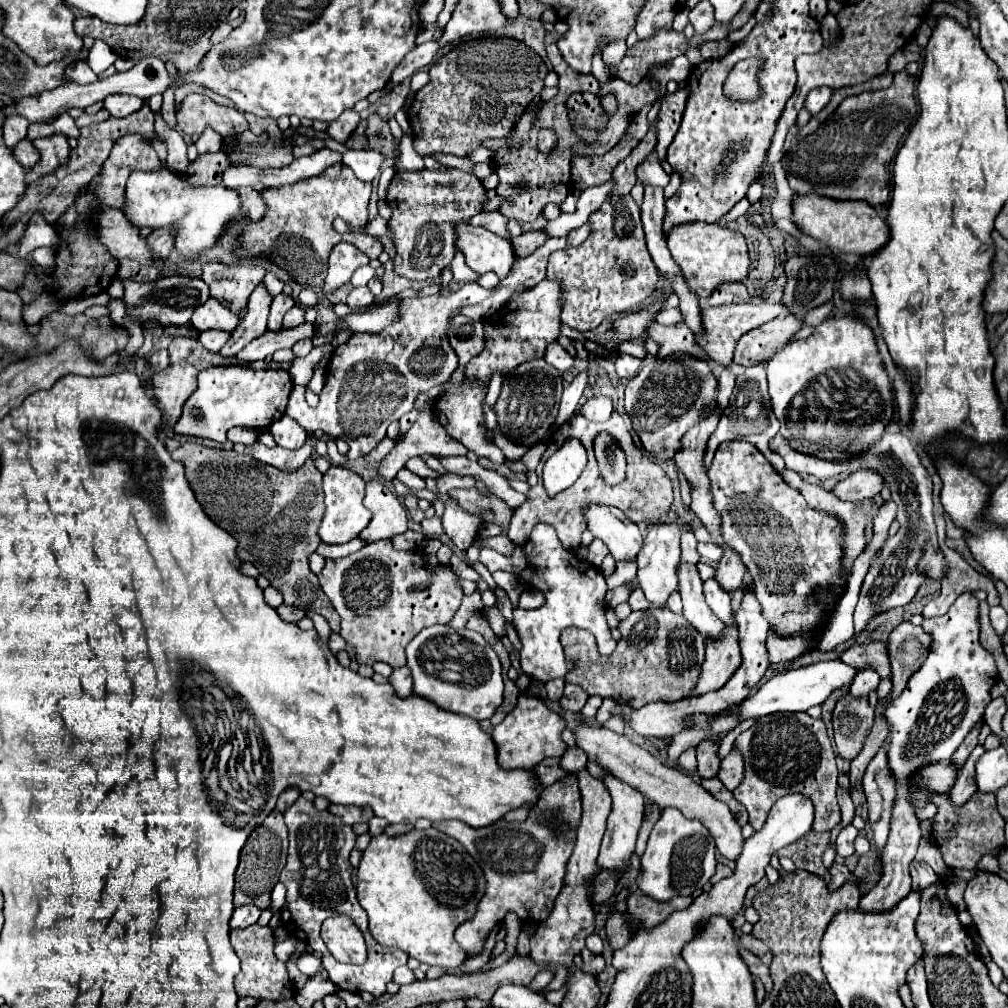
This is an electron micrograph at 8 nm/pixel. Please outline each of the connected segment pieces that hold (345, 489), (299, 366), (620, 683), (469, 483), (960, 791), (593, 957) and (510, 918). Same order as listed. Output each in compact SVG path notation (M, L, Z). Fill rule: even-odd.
M330 466L330 470L324 474L324 504L326 504L326 512L320 524L320 538L326 544L346 544L352 538L358 538L358 534L368 526L372 514L362 506L362 498L364 498L364 480L346 468L340 466Z
M332 346L314 348L308 356L304 356L304 358L294 358L294 360L292 360L292 368L290 368L288 372L290 372L294 384L308 384L308 382L310 382L310 378L312 378L312 374L314 374L314 366L318 364L318 360L322 358L322 354L324 354L328 348L332 348Z
M664 606L664 610L660 608L648 608L642 612L632 612L626 620L620 622L620 642L616 646L616 650L606 658L600 652L596 652L596 648L580 648L580 630L578 628L568 628L562 634L562 646L564 646L564 654L566 658L574 664L574 668L564 676L566 682L574 682L578 686L582 686L590 696L598 694L602 698L610 696L622 704L630 704L632 708L642 708L650 702L674 702L680 698L686 698L688 694L692 694L692 686L696 686L698 678L700 678L700 670L702 670L702 662L704 662L704 636L688 622L684 620L684 624Z
M440 474L440 478L436 480L436 486L438 486L438 492L440 492L442 496L448 496L450 490L454 490L454 488L472 488L474 482L476 482L476 480L470 478L470 476L460 478L460 476L456 476L456 474Z
M976 746L976 748L972 750L972 754L968 756L966 764L962 766L962 770L958 772L958 780L956 780L954 788L952 788L950 794L948 794L950 800L952 800L952 804L954 804L956 808L964 806L964 804L968 802L968 798L978 790L978 788L976 788L976 776L974 776L974 764L976 764L976 760L978 760L984 752L986 752L984 746Z
M588 948L582 950L582 958L584 958L584 968L582 968L584 972L596 974L596 972L604 970L604 958L598 954L592 954Z
M508 914L504 924L506 924L506 938L504 938L506 950L496 960L492 960L492 964L488 968L498 968L498 966L506 964L516 952L516 942L518 942L518 936L520 936L520 920L514 914Z

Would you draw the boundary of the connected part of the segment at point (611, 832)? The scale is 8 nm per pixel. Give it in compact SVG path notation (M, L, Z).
M606 776L604 778L604 786L608 788L610 796L612 796L612 812L608 816L608 828L602 840L602 848L600 848L600 856L598 856L598 866L602 870L626 870L628 868L628 860L634 852L634 844L636 844L636 834L640 830L642 824L642 814L644 814L644 796L630 788L628 784L616 780L614 776Z

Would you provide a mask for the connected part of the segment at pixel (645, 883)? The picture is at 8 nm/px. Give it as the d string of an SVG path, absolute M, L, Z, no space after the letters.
M666 808L650 832L648 846L640 862L642 868L636 878L638 890L658 902L668 902L674 896L690 896L714 876L716 846L710 832L698 820L688 820L680 810Z

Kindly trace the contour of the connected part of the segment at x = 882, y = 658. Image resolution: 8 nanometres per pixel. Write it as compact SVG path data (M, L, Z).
M856 642L840 654L840 660L850 666L856 666L856 668L872 666L874 670L878 670L880 678L890 678L886 642L864 642L864 644Z

